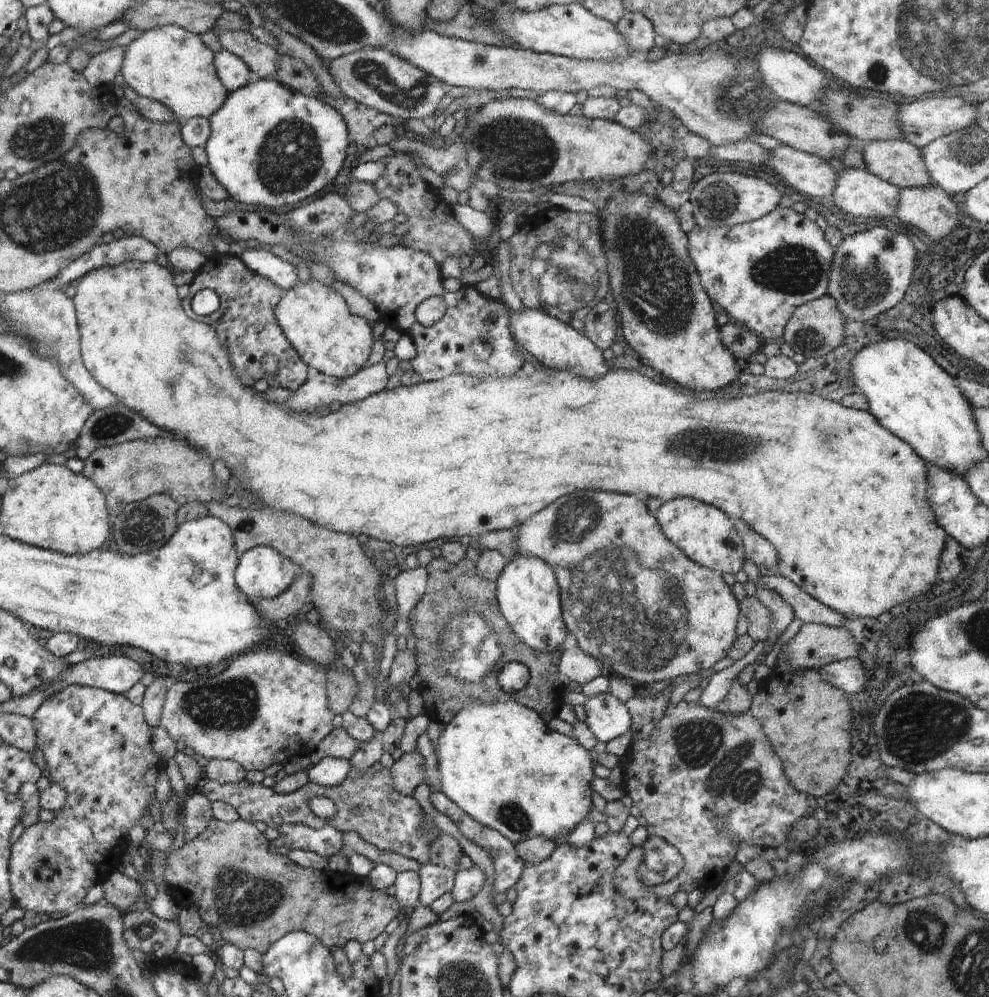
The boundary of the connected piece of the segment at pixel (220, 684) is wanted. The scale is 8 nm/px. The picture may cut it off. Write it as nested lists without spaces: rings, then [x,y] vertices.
[[[258,646],[235,656],[230,666],[215,677],[169,684],[159,726],[166,728],[176,743],[184,742],[191,755],[196,753],[210,759],[230,759],[249,771],[264,770],[276,763],[284,765],[297,754],[312,754],[334,730],[334,716],[327,703],[326,668],[301,655]]]

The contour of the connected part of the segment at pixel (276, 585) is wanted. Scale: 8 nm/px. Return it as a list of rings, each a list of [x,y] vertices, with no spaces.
[[[260,545],[240,554],[235,583],[247,597],[273,599],[286,592],[296,576],[289,558]]]

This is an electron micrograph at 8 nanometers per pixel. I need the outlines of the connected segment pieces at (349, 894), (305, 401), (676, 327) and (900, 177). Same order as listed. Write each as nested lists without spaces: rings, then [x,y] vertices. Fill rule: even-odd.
[[[213,818],[204,832],[168,856],[163,878],[170,890],[180,890],[188,898],[205,924],[220,930],[223,942],[236,945],[243,951],[254,948],[263,955],[284,935],[304,931],[319,938],[331,950],[338,976],[342,981],[348,981],[353,975],[353,968],[343,951],[344,943],[374,940],[398,916],[401,905],[394,896],[381,889],[368,890],[364,888],[364,882],[340,883],[327,871],[302,867],[288,855],[271,853],[270,846],[266,835],[251,822],[239,818],[225,823]]]
[[[384,361],[366,366],[355,372],[352,376],[343,379],[331,377],[320,371],[312,371],[306,382],[297,391],[294,391],[294,394],[282,404],[285,406],[285,409],[312,413],[315,412],[314,410],[317,406],[328,406],[332,402],[340,402],[342,405],[358,402],[384,390],[389,377],[388,373],[386,373],[386,363]]]
[[[618,191],[606,204],[598,218],[607,254],[609,287],[630,348],[660,376],[694,392],[716,392],[736,382],[742,371],[736,368],[738,361],[721,341],[712,301],[700,284],[697,268],[687,249],[688,235],[682,231],[677,213],[642,191]]]
[[[870,141],[862,154],[866,170],[899,187],[935,185],[925,167],[921,149],[908,141]]]

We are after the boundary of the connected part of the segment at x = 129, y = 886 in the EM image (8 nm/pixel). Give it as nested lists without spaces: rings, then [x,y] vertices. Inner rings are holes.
[[[114,869],[113,873],[105,878],[105,881],[101,884],[104,891],[104,900],[115,906],[123,914],[138,900],[143,900],[140,897],[142,883],[141,880],[132,880]]]

